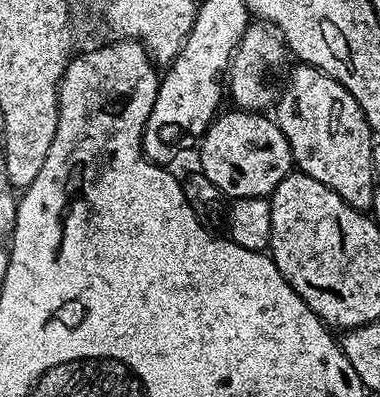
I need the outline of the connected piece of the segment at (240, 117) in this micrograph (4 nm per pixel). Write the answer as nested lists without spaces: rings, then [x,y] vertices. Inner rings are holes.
[[[222,111],[199,141],[200,171],[229,198],[273,195],[275,186],[294,171],[293,155],[276,119],[261,112]]]

